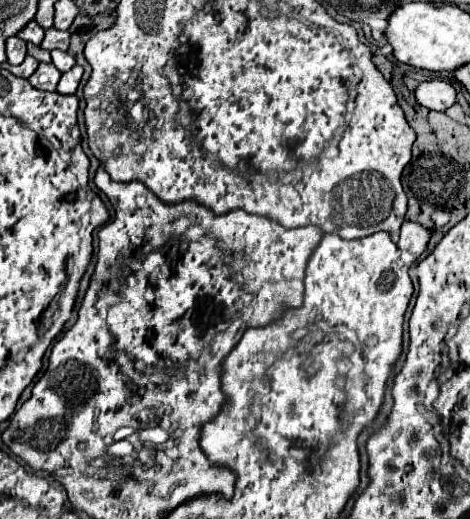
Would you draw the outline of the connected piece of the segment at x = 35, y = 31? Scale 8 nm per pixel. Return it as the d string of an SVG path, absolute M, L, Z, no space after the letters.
M29 22L29 26L25 26L19 34L17 34L21 40L25 42L33 42L35 46L39 46L43 42L43 36L45 36L45 30L41 26L37 26L37 22Z

